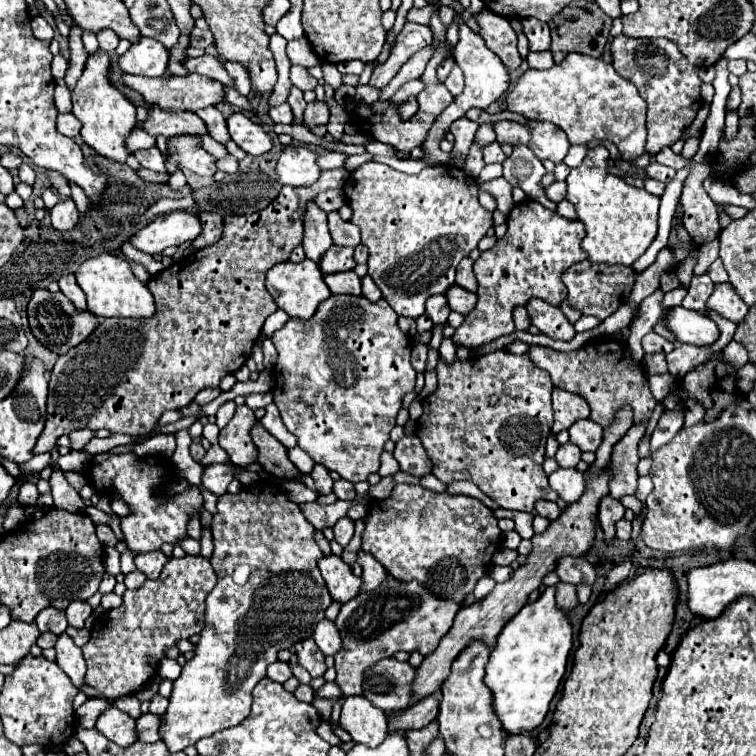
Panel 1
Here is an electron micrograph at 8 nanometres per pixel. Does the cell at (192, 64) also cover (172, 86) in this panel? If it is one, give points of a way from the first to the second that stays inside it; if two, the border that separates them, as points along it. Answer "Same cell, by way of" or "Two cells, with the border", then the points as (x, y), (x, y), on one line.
Two cells, with the border (188, 72), (198, 73), (199, 75), (211, 79), (216, 79), (217, 81), (220, 81), (224, 86)

